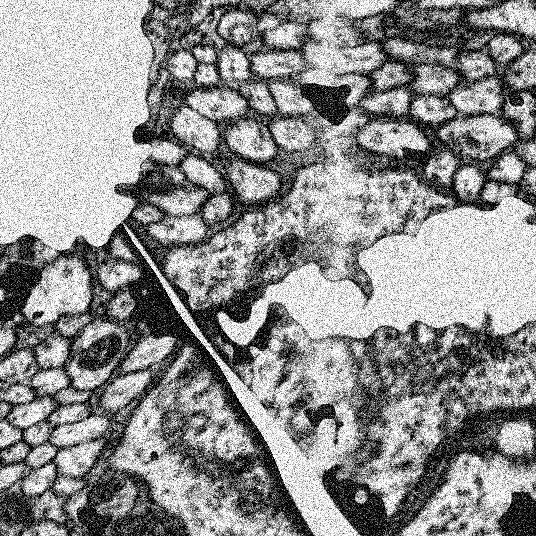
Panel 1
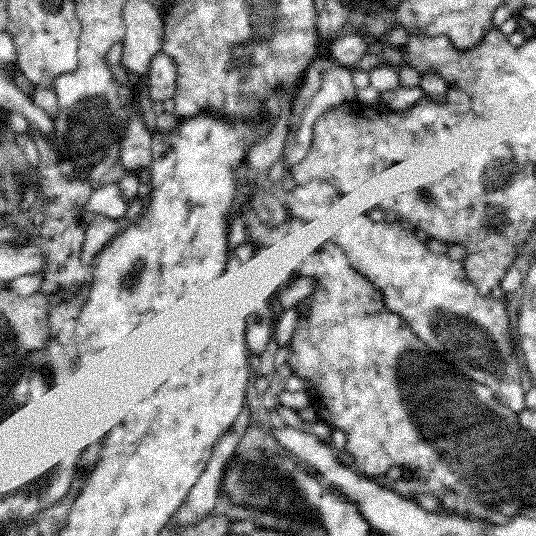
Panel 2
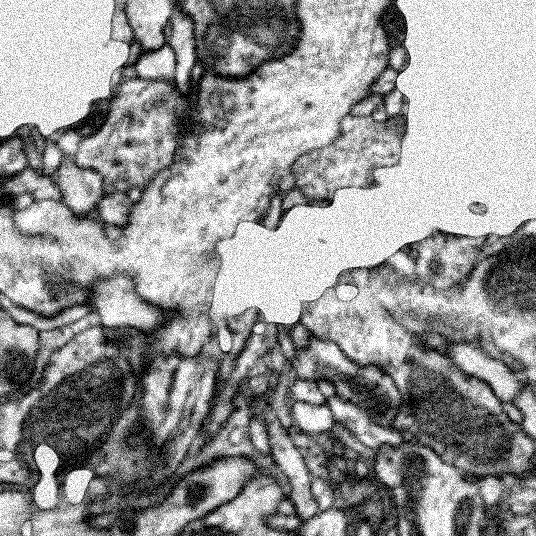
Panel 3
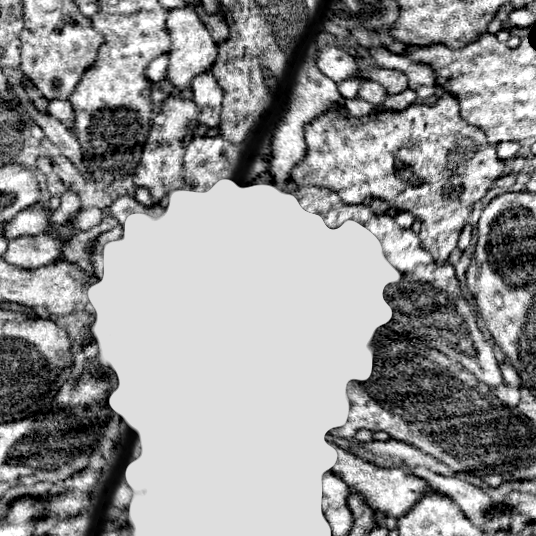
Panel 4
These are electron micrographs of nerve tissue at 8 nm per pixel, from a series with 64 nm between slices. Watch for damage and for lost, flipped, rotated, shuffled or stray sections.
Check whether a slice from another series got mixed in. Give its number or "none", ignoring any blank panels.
1

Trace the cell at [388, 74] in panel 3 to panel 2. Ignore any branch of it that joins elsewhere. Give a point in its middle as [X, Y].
[348, 49]

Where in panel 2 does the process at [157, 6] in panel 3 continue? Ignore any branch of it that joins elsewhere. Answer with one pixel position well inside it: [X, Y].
[144, 25]

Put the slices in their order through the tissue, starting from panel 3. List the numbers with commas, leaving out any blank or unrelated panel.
3, 4, 2

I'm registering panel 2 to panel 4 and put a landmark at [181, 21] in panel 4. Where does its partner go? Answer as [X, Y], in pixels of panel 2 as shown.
[134, 3]

